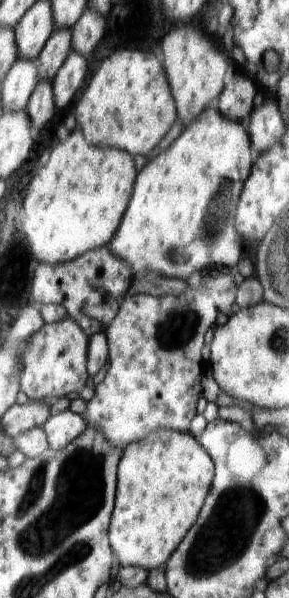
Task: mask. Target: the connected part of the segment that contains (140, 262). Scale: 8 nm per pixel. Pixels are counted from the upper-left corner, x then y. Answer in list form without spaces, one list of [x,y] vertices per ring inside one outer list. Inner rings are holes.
[[[215,104],[201,115],[198,121],[184,128],[180,136],[155,158],[149,158],[134,182],[130,204],[122,217],[116,234],[107,245],[136,273],[136,280],[146,273],[163,278],[187,280],[193,272],[207,266],[234,266],[240,258],[240,234],[236,227],[236,209],[247,178],[251,176],[252,152],[246,130],[239,122],[232,122]]]

